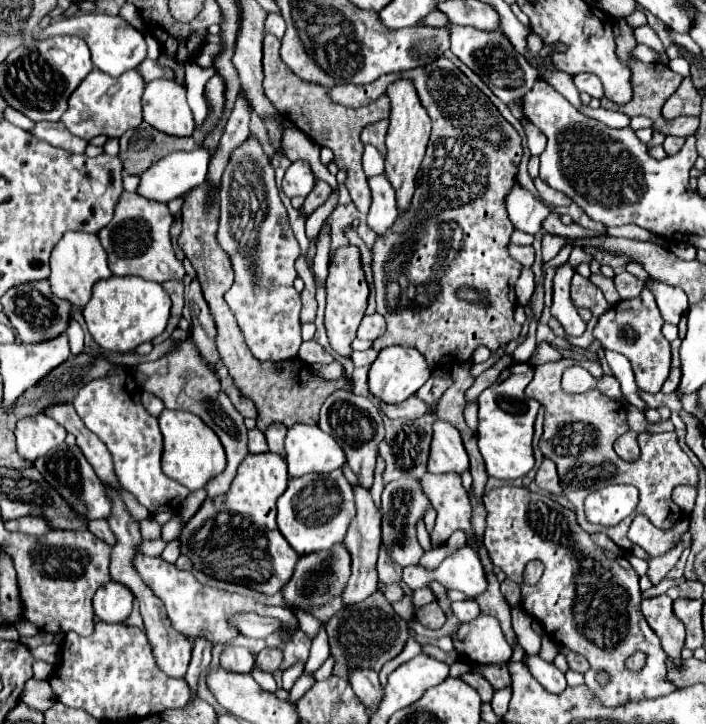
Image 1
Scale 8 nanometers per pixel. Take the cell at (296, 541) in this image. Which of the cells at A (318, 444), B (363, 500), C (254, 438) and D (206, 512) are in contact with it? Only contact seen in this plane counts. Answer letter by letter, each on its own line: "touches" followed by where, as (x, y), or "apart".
A: touches (315, 472)
B: touches (355, 512)
C: apart
D: touches (277, 523)

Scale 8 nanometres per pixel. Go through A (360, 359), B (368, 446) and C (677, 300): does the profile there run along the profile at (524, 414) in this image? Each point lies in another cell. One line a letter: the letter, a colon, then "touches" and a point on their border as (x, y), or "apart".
A: apart
B: apart
C: apart

